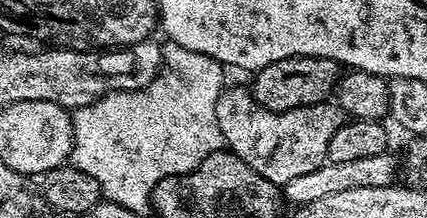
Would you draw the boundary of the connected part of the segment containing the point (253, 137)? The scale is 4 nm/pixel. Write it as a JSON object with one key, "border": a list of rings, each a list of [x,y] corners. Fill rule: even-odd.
{"border":[[[225,87],[215,103],[215,119],[219,119],[221,139],[228,152],[259,171],[263,179],[284,187],[291,179],[325,165],[329,160],[327,143],[331,143],[335,131],[345,124],[347,114],[332,100],[276,113],[259,104],[248,88]]]}

